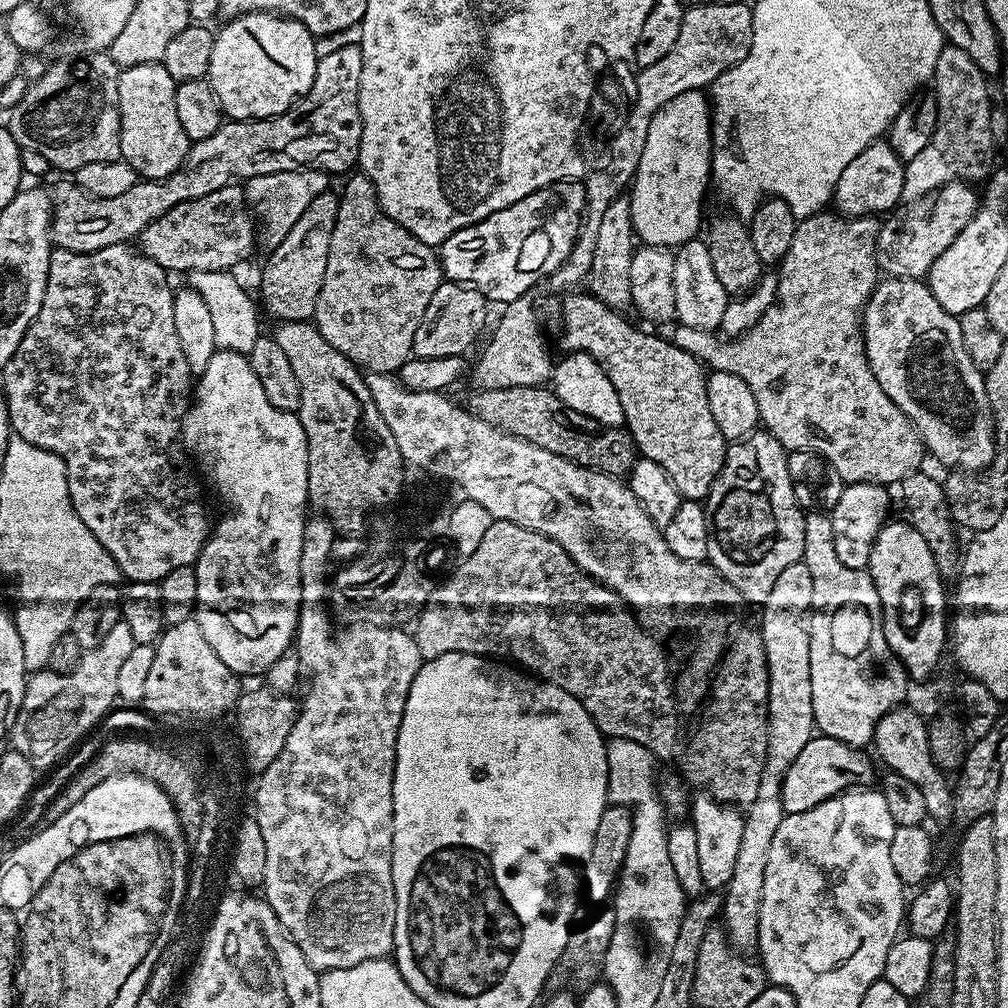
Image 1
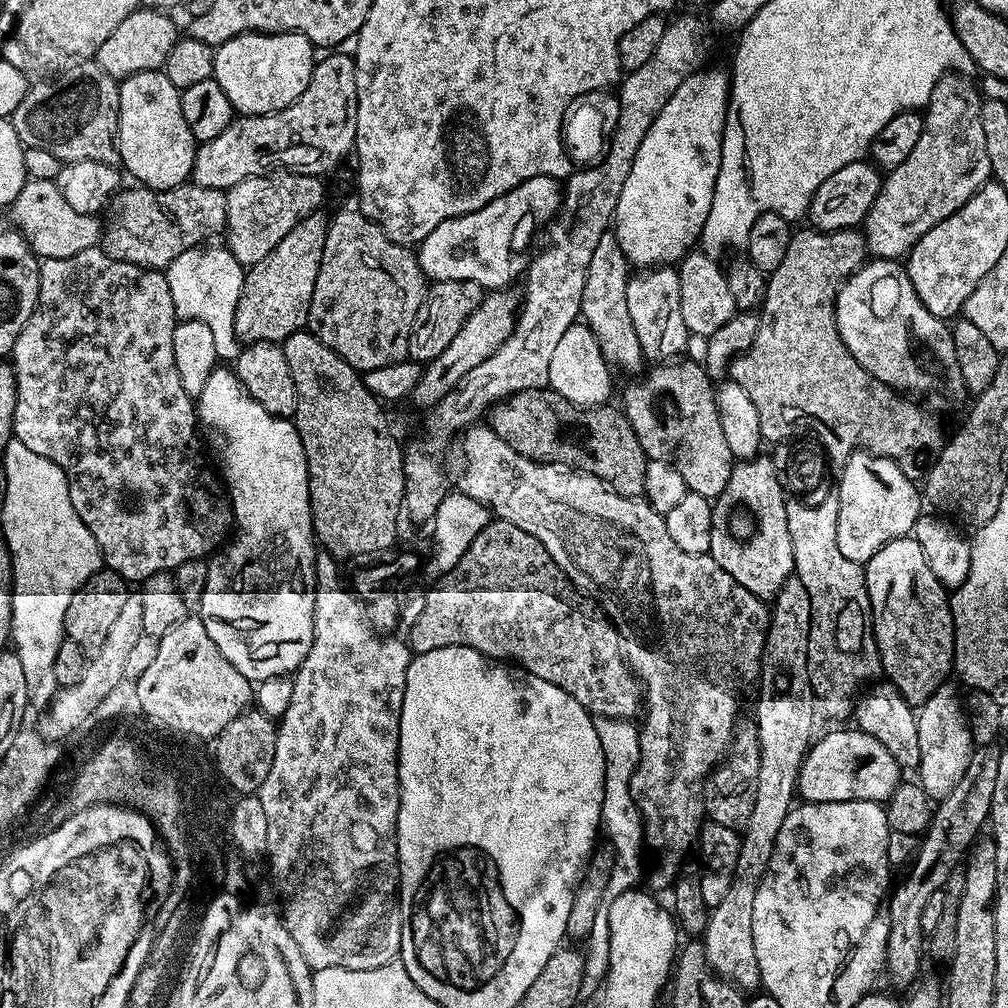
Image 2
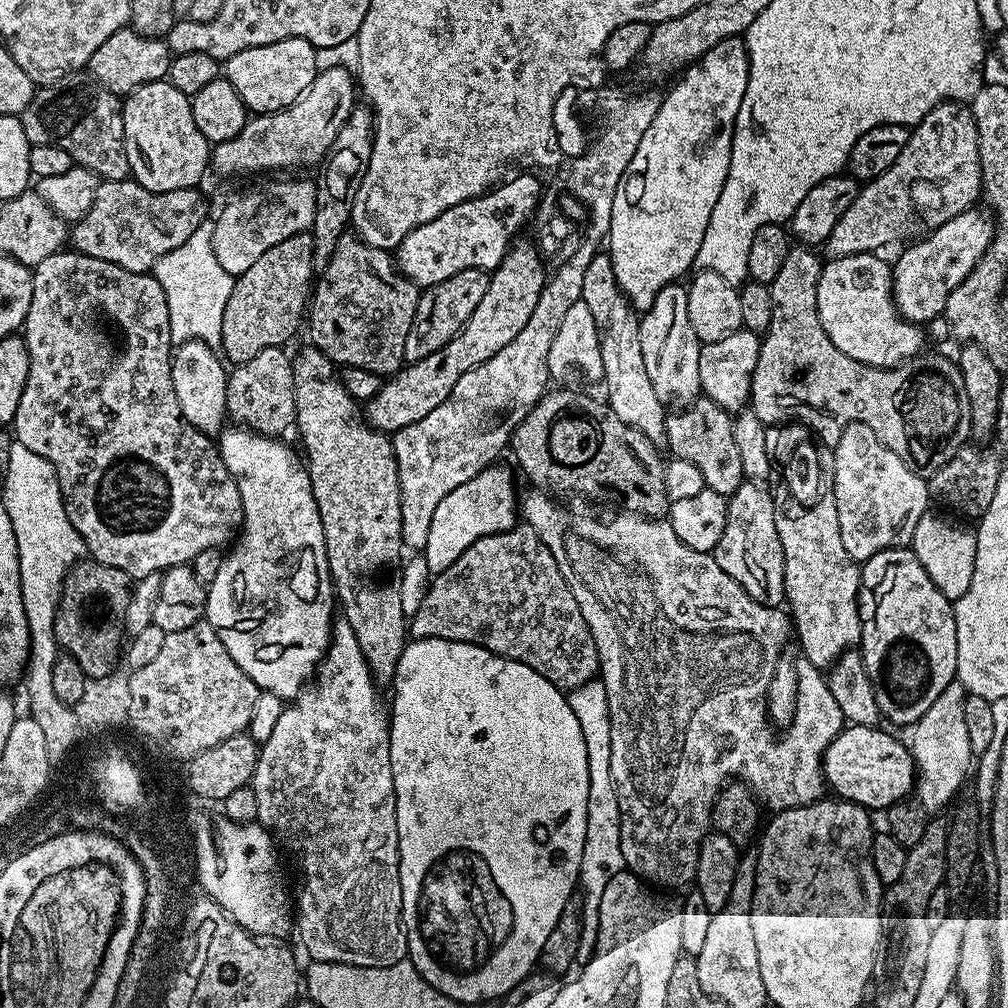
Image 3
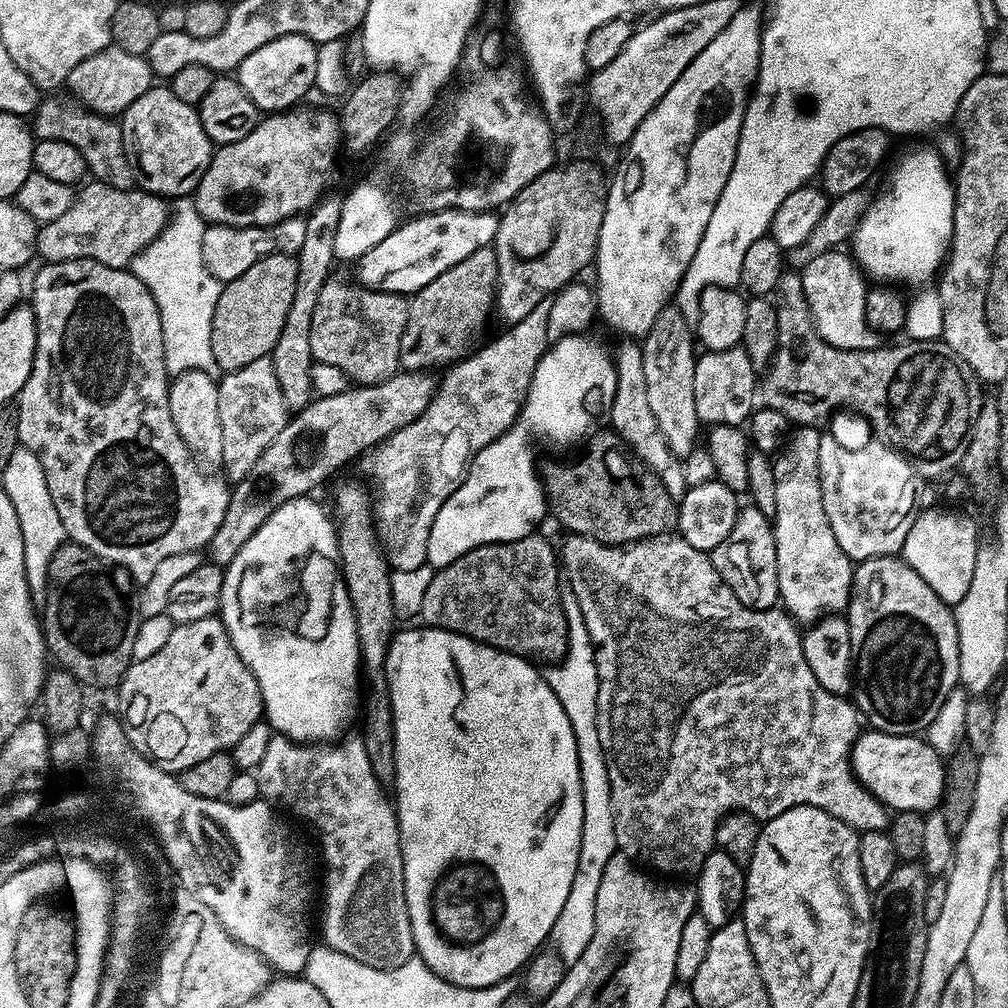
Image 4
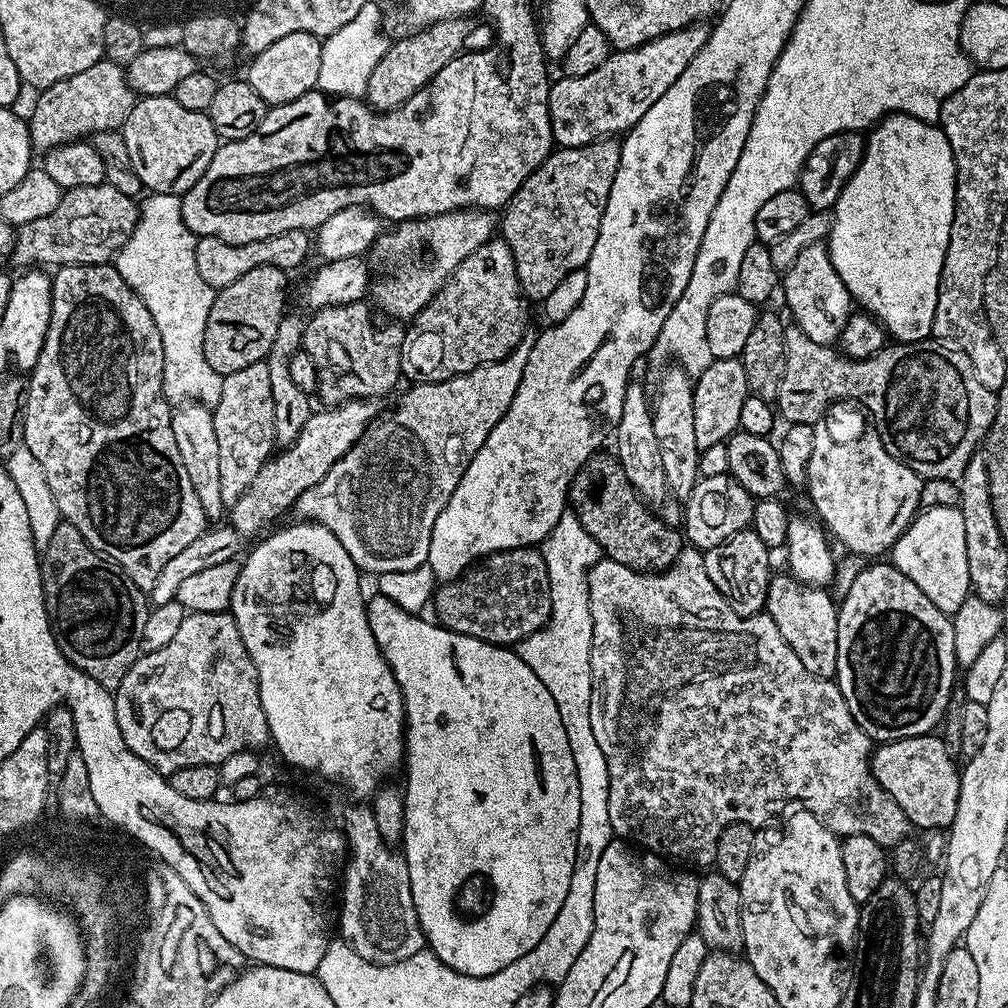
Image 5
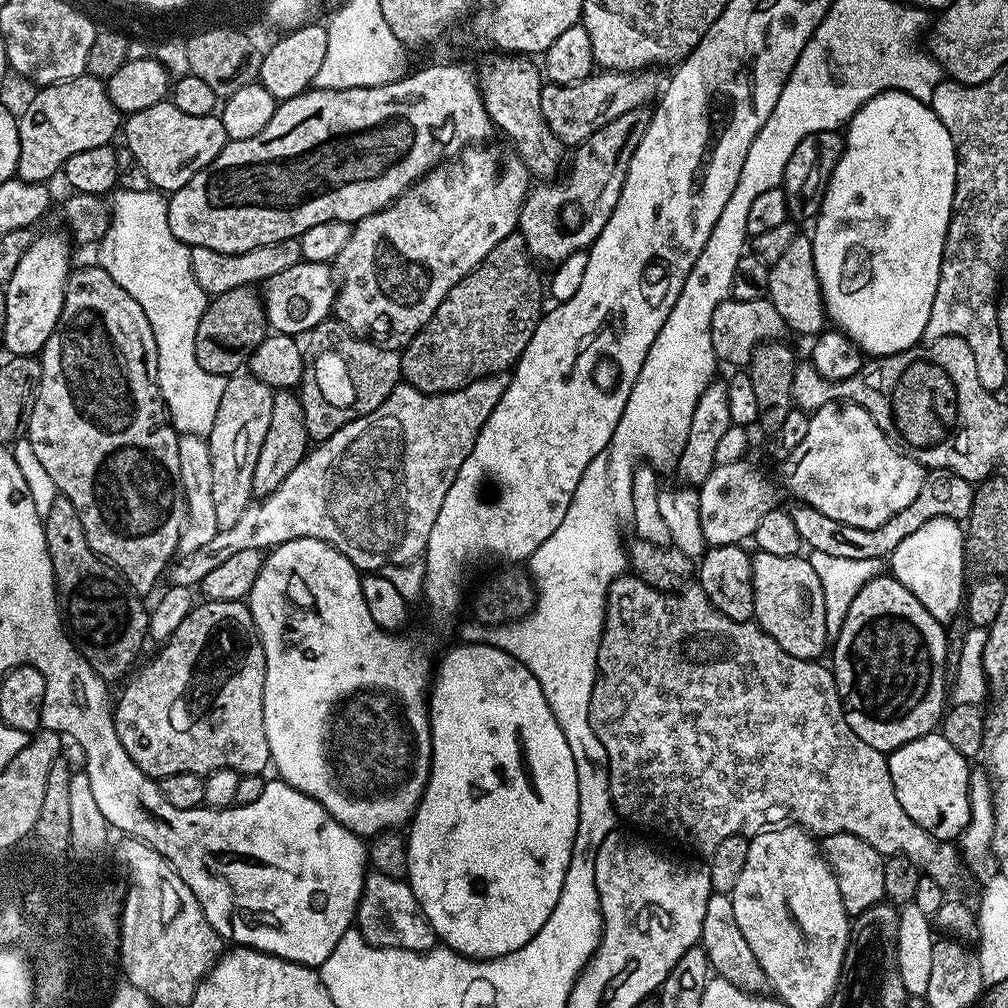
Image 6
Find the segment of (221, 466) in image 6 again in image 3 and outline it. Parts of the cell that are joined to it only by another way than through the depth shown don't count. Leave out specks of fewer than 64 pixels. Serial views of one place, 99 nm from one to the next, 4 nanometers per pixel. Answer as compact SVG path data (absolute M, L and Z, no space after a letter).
M283 347L267 348L262 354L250 358L250 362L235 365L229 371L228 385L226 386L226 412L232 416L237 425L243 426L253 432L259 432L261 436L279 437L280 432L291 429L296 422L296 387L294 386L294 374L289 353L284 353Z

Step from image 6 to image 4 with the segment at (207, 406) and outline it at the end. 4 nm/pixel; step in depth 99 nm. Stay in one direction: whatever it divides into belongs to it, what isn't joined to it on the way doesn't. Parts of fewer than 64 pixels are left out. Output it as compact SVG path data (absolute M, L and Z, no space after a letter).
M180 198L174 204L174 219L168 227L132 259L130 271L150 290L162 318L162 342L169 377L175 378L190 370L205 372L216 378L221 375L212 349L214 306L218 306L222 282L206 270L202 262L202 234L206 222L198 214L196 201Z

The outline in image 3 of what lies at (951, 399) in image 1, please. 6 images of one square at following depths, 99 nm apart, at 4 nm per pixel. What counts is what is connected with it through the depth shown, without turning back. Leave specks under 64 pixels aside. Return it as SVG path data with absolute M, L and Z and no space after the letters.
M859 252L853 256L829 259L820 269L814 307L822 330L828 335L830 342L834 342L839 352L868 364L871 368L899 368L905 362L911 361L908 360L911 356L919 354L924 336L917 325L903 319L896 311L896 301L892 298L892 264L879 260L880 258L871 252Z

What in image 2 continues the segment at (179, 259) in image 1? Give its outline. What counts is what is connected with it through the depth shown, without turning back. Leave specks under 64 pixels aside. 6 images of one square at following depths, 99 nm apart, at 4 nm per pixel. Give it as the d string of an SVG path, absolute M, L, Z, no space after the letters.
M191 182L165 192L143 186L125 187L110 201L110 211L102 228L102 247L110 258L130 262L139 268L167 269L178 254L199 248L211 236L227 229L225 189L203 188Z

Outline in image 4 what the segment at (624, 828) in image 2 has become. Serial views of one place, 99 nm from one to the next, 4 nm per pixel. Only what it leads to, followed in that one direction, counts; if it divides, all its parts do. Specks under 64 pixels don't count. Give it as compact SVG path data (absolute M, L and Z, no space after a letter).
M570 590L560 598L568 623L568 653L549 672L546 672L548 685L554 690L558 702L562 702L562 710L566 710L566 718L570 718L570 726L574 730L574 738L578 746L578 762L582 778L582 842L578 854L578 870L574 874L574 886L570 886L570 894L566 894L566 906L562 906L562 914L558 914L558 922L554 922L550 937L551 947L570 966L586 950L590 938L594 938L594 914L598 898L598 882L602 882L602 870L606 870L606 862L617 855L616 835L614 834L614 814L612 813L610 774L605 759L602 743L599 742L596 729L596 710L599 706L599 678L593 660L593 646L590 634L583 621L582 610Z

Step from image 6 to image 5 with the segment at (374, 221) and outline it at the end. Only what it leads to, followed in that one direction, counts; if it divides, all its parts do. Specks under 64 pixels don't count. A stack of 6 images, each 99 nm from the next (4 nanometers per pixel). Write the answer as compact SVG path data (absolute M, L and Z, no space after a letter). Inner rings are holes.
M461 210L458 212L443 212L441 216L426 216L419 220L405 220L395 225L396 233L381 231L375 244L370 249L373 256L380 264L392 268L392 272L384 272L380 277L375 277L370 288L370 296L376 299L375 307L389 312L392 318L400 322L411 321L413 316L426 307L432 297L440 291L448 275L472 253L478 250L485 242L493 239L498 228L496 220L488 210ZM426 251L432 255L432 264L423 264L416 260Z

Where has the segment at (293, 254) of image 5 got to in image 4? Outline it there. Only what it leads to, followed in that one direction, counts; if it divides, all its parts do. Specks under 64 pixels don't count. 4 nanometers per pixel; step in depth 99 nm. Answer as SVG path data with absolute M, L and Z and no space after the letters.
M291 216L289 220L265 228L231 228L221 224L208 224L202 234L202 262L206 262L206 270L210 270L214 278L221 282L233 280L246 274L246 270L250 270L250 266L254 266L254 262L258 262L263 256L275 252L296 254L305 241L306 226L306 219L300 216Z

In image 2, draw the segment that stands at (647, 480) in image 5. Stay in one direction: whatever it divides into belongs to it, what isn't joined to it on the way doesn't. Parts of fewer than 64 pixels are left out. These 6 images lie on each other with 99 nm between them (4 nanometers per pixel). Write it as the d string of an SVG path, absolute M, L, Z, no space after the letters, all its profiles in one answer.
M609 230L601 237L593 251L593 257L590 258L590 267L582 290L580 316L595 334L603 358L611 367L639 373L643 369L644 359L641 343L638 342L634 322L631 321L630 310L627 307L626 286L629 275L630 265L622 253L621 244L617 242L615 233Z

